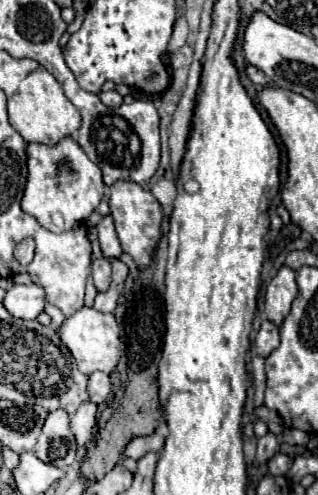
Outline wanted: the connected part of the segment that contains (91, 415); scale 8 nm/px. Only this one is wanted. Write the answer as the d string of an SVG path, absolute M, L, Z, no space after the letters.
M92 401L82 403L74 415L70 415L70 427L78 445L88 445L98 429L98 409Z

